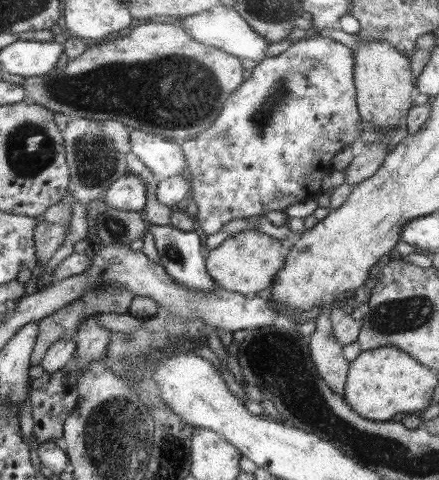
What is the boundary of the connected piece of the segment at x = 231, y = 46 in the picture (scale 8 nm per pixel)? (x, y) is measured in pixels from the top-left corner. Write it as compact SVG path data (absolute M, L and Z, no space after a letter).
M220 5L208 11L182 17L179 22L183 24L183 28L190 37L206 46L214 46L239 59L248 58L258 63L265 59L269 42L262 35L258 35L247 24L243 13L239 13L235 8Z

